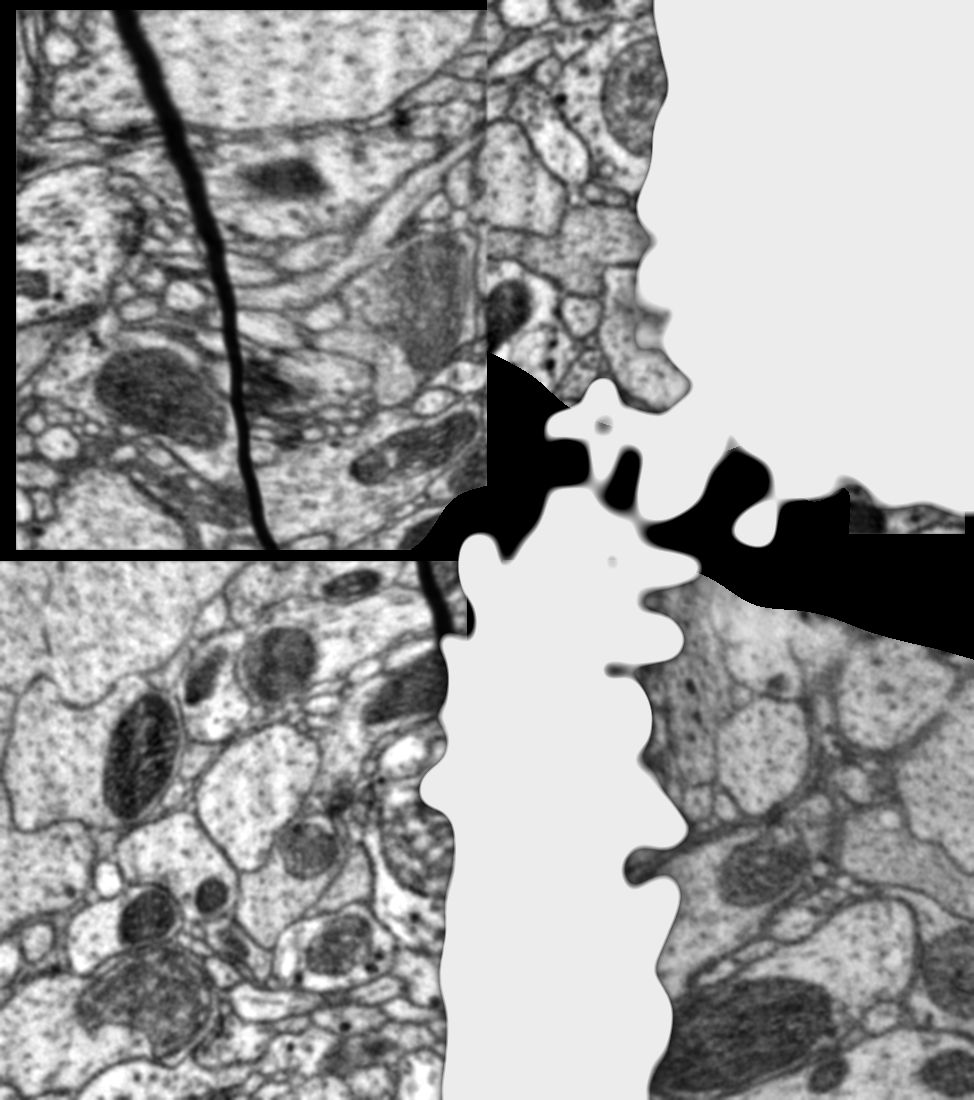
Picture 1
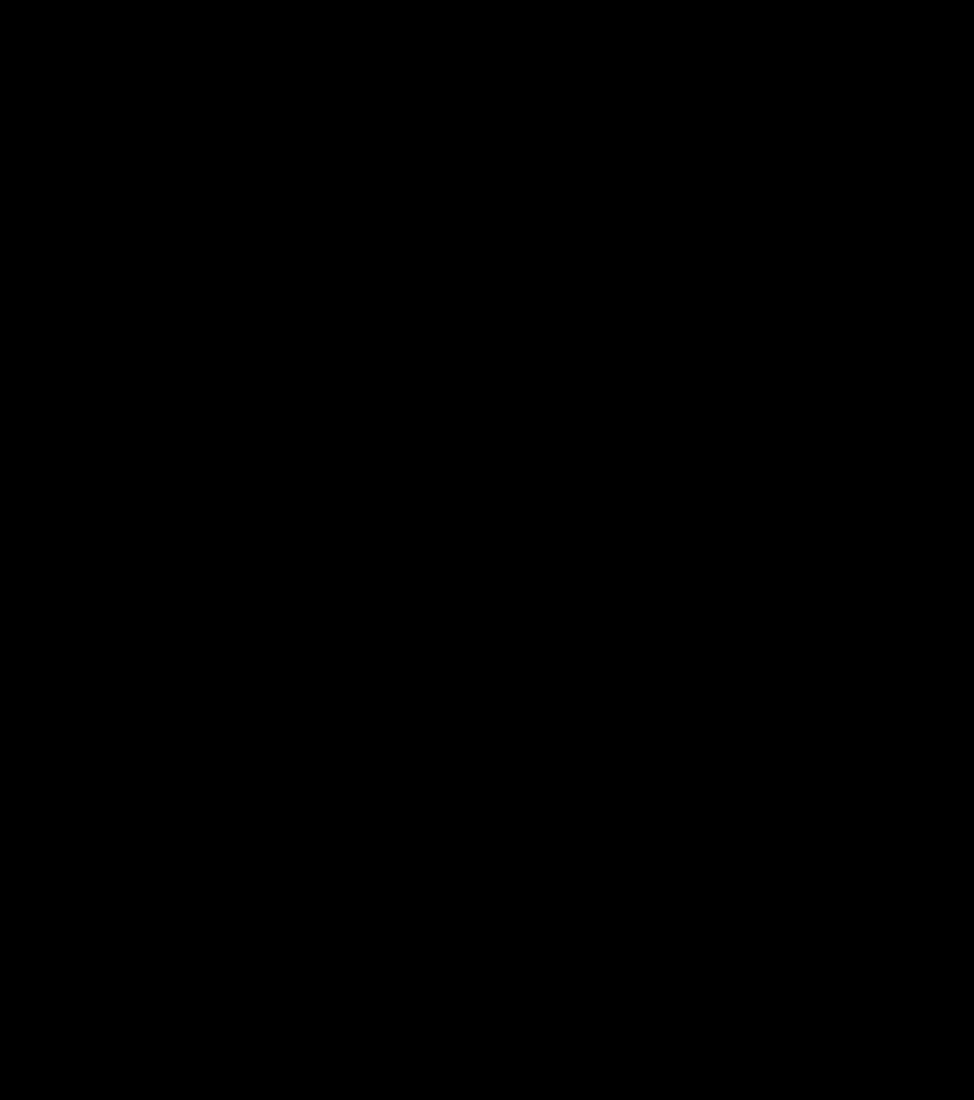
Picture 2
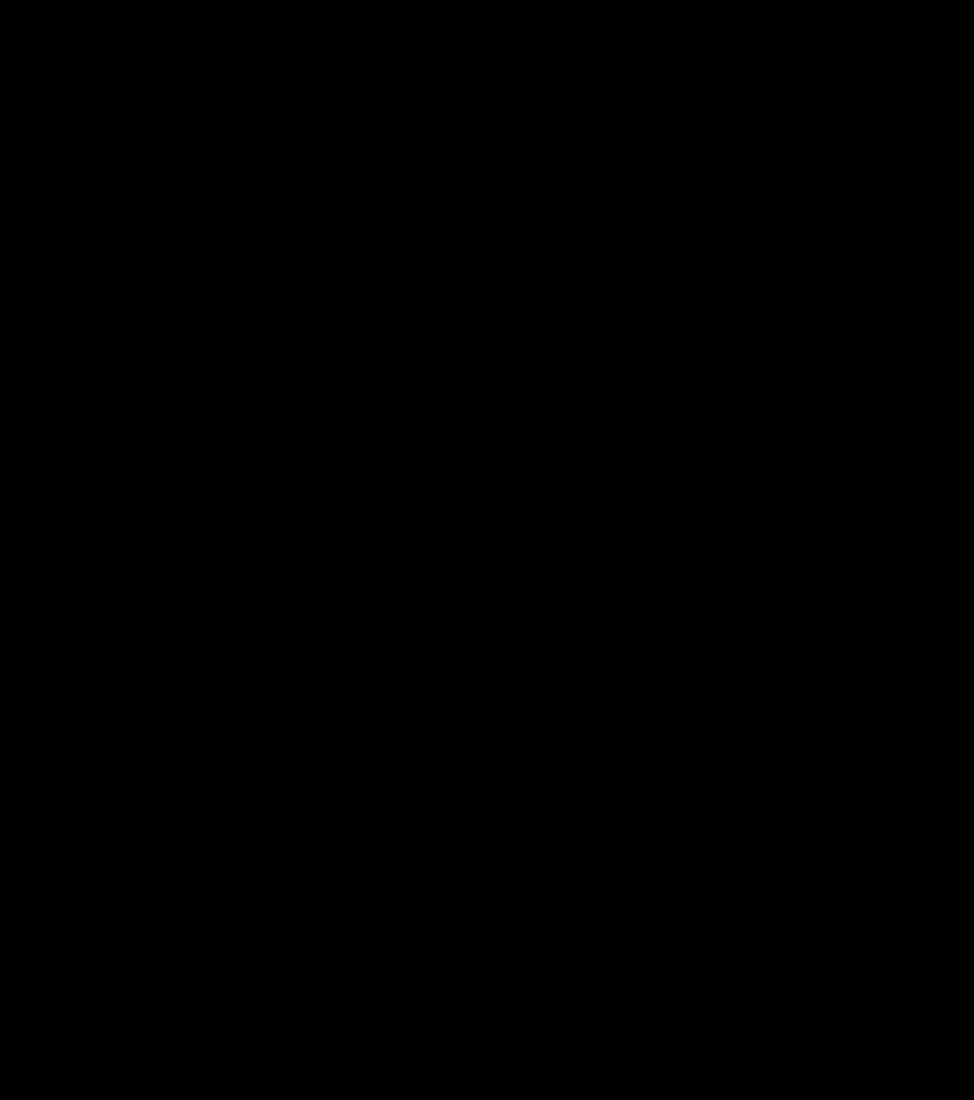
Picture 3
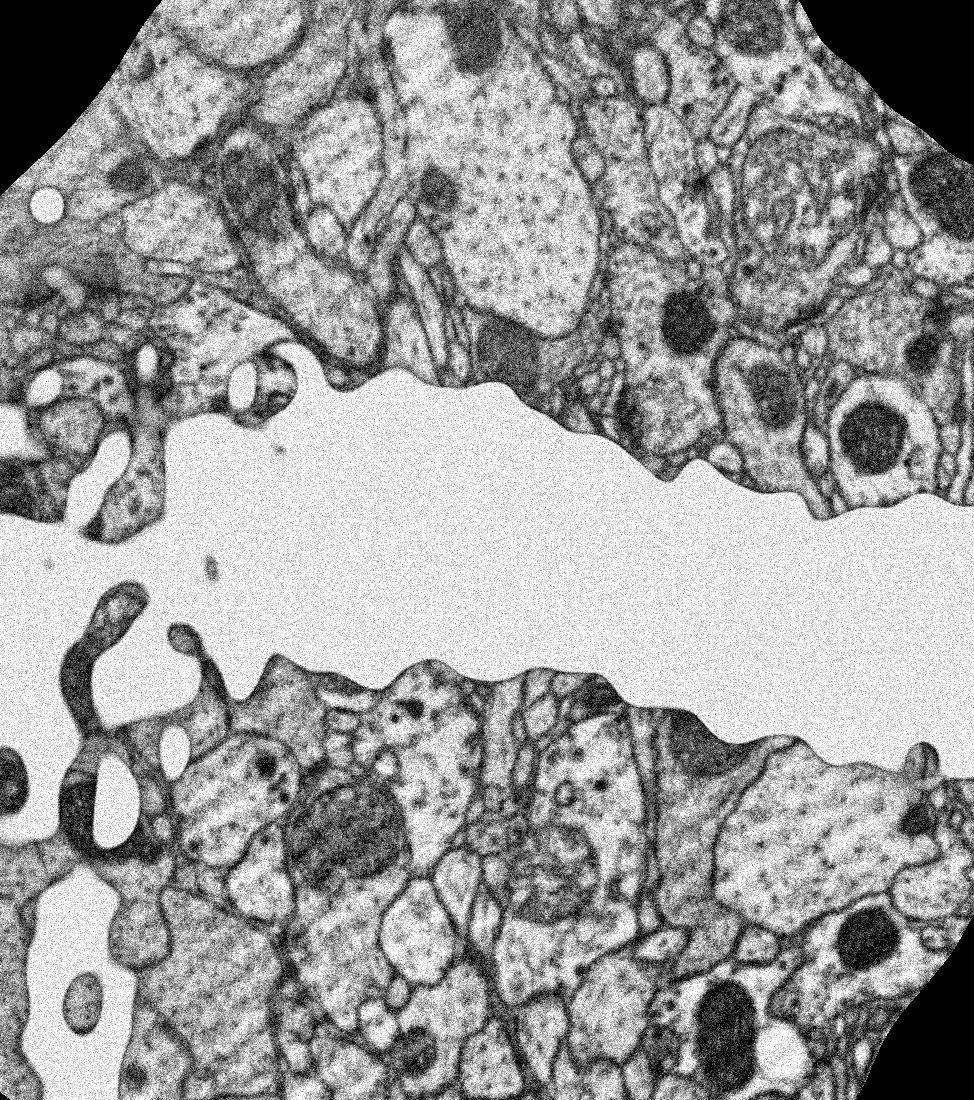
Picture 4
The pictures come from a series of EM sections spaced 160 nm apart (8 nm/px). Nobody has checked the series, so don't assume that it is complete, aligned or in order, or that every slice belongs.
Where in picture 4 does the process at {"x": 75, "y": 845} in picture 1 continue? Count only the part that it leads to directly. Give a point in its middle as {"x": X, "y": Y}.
{"x": 219, "y": 975}

